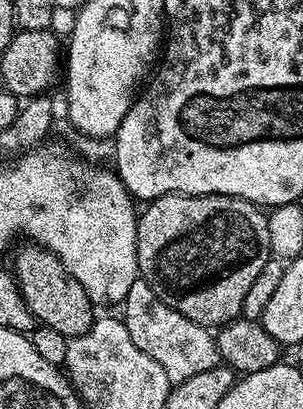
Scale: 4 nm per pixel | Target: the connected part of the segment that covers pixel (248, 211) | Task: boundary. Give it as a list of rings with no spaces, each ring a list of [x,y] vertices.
[[[167,194],[153,198],[136,220],[136,268],[139,277],[166,305],[182,312],[199,326],[219,328],[241,317],[242,300],[254,284],[262,264],[272,254],[270,228],[265,211],[257,203],[225,194]]]

